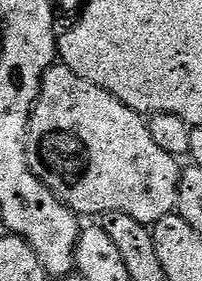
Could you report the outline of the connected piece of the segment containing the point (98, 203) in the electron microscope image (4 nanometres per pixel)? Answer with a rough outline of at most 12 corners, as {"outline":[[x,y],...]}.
{"outline":[[62,63],[28,124],[28,170],[88,219],[154,227],[181,162]]}

